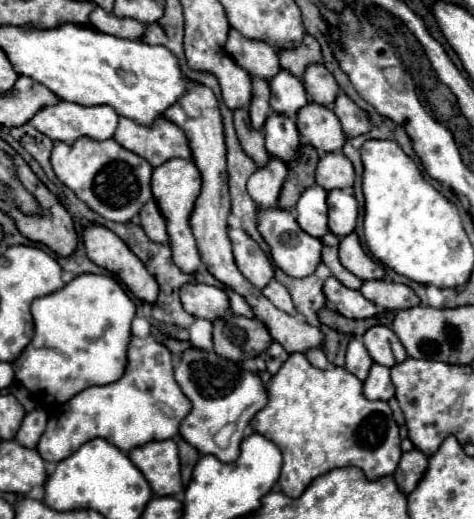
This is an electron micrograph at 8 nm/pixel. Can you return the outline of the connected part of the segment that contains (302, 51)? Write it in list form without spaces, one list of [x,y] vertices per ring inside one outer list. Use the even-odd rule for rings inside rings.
[[[305,35],[305,39],[301,41],[299,47],[279,49],[277,53],[279,53],[281,67],[291,71],[295,77],[301,77],[307,65],[321,61],[321,47],[319,47],[317,39],[311,35]]]

